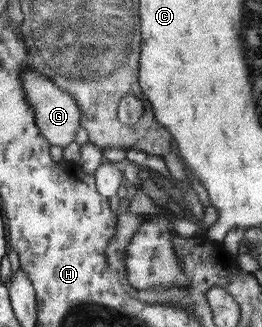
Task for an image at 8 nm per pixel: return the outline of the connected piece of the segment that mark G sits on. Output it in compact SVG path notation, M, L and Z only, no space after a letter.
M33 69L25 70L21 74L22 84L26 91L26 99L35 109L37 115L38 127L42 130L43 136L49 140L52 145L60 146L63 149L75 142L75 134L81 128L81 113L80 106L77 104L73 95L55 84L45 75L37 74Z

